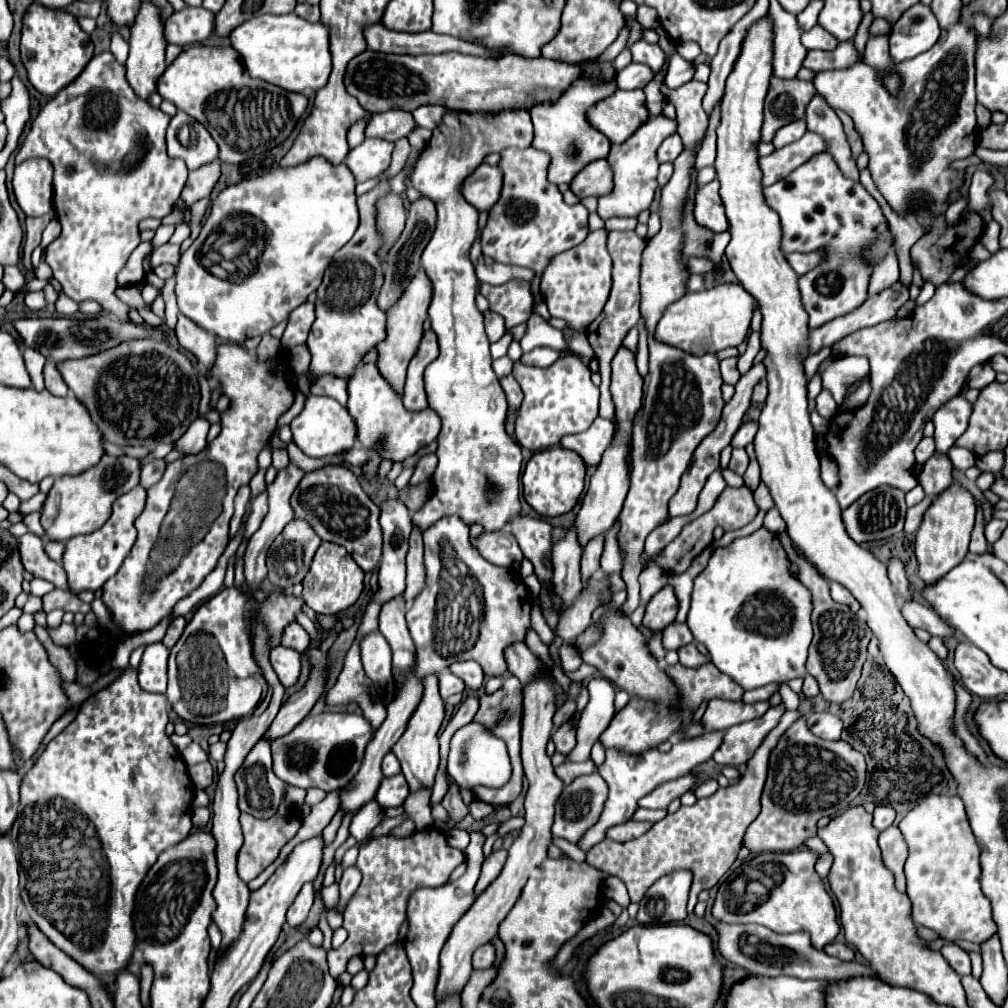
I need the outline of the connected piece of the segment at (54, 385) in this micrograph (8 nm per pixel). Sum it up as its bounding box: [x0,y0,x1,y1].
[43,363,69,397]

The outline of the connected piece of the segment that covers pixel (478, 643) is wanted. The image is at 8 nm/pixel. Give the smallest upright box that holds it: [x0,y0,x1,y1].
[407,517,531,677]

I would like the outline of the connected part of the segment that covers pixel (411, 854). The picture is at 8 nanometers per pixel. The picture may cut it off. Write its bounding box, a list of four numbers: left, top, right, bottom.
[327,827,465,986]

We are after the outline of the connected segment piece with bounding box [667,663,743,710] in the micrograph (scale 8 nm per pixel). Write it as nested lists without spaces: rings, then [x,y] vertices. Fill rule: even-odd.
[[[713,663],[701,669],[687,669],[683,665],[667,667],[667,675],[676,683],[681,699],[681,709],[696,710],[701,701],[709,701],[715,697],[739,701],[743,697],[743,689],[729,679],[729,675],[717,671]]]

